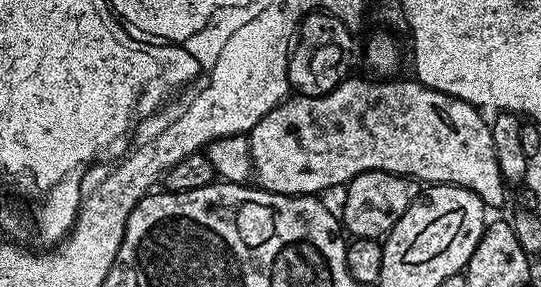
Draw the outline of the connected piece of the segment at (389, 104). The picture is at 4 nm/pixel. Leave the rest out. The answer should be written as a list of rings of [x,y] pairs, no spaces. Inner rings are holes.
[[[347,77],[342,79],[340,84],[332,92],[324,96],[306,96],[299,93],[278,104],[248,135],[250,149],[252,150],[252,170],[254,179],[263,190],[273,191],[279,195],[310,195],[319,196],[319,191],[324,191],[327,187],[343,188],[354,177],[358,177],[367,171],[385,171],[391,175],[404,175],[407,179],[414,179],[424,185],[447,185],[450,187],[464,187],[468,191],[473,191],[478,198],[483,201],[485,208],[500,207],[504,203],[504,190],[506,184],[502,173],[498,169],[498,161],[494,153],[494,141],[490,138],[490,123],[487,118],[483,119],[481,112],[472,104],[455,99],[453,95],[447,95],[441,91],[431,91],[429,87],[422,86],[419,81],[412,83],[388,83],[392,81],[376,81],[371,83],[368,79],[354,79]]]

